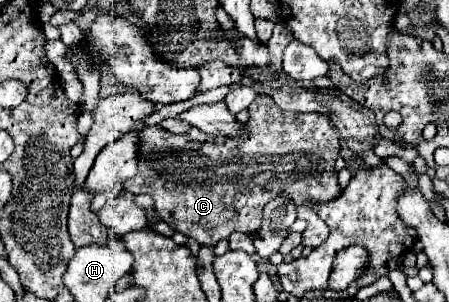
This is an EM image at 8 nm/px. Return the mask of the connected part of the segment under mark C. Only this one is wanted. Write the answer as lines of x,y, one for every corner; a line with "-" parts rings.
258,94
256,100
250,104
250,120
246,136
238,142
226,140
224,146
208,146
196,144
186,136
172,134
160,126
146,126
140,124
140,170
134,178
124,182
124,190
132,194
150,194
154,198
156,218
170,224
174,232
182,232
188,238
194,238
200,244
214,246
220,240
226,240
232,232
252,234
262,224
262,208
280,194
294,198
298,206
298,216
308,222
306,230
302,232
302,244
316,248
328,236
328,226
318,218
318,202
330,202
338,198
340,186
338,176
334,174
334,162
340,154
340,140
330,126
326,114
318,112
284,112
268,94

